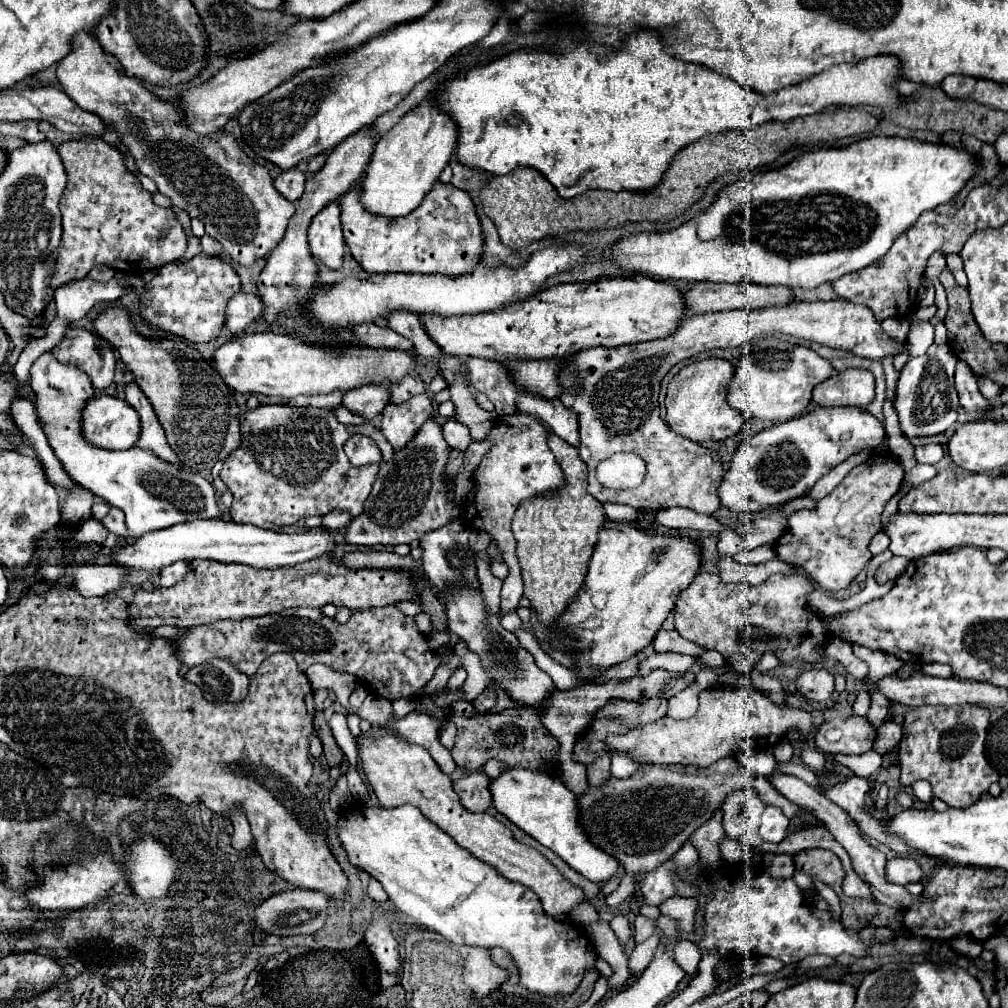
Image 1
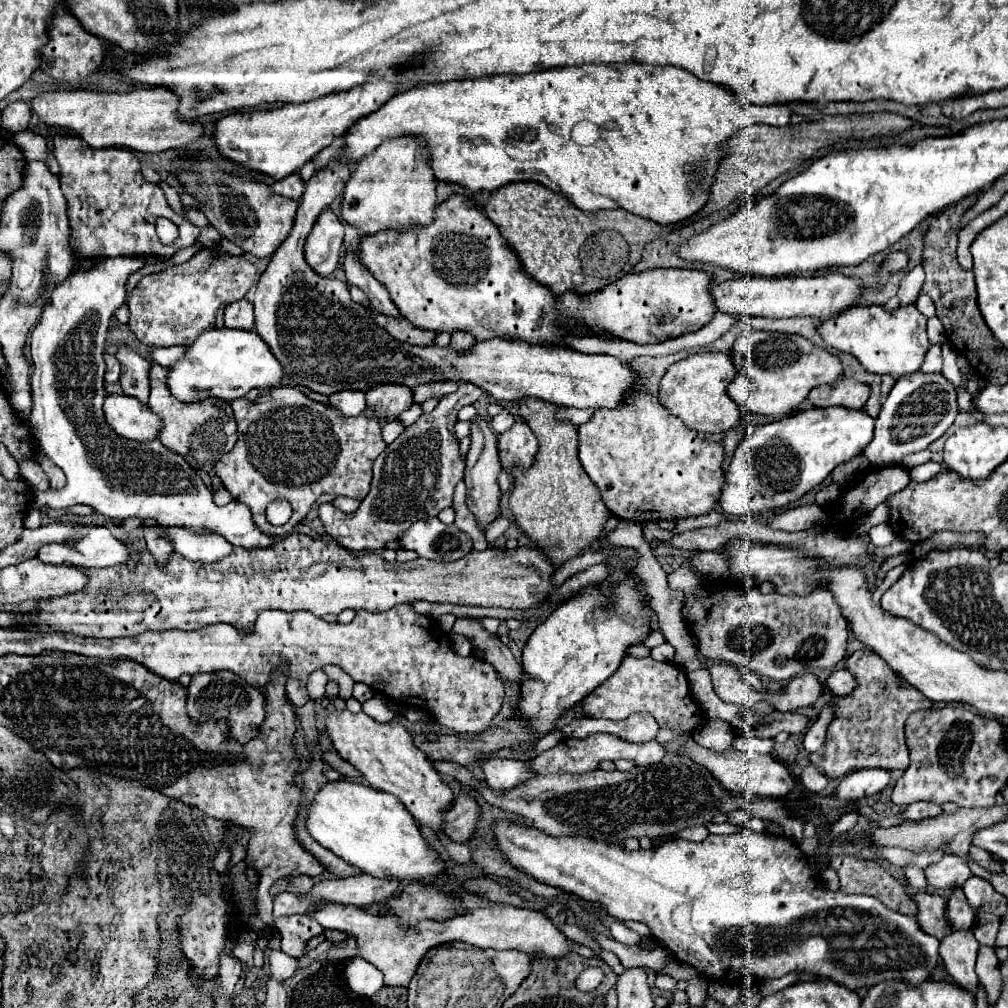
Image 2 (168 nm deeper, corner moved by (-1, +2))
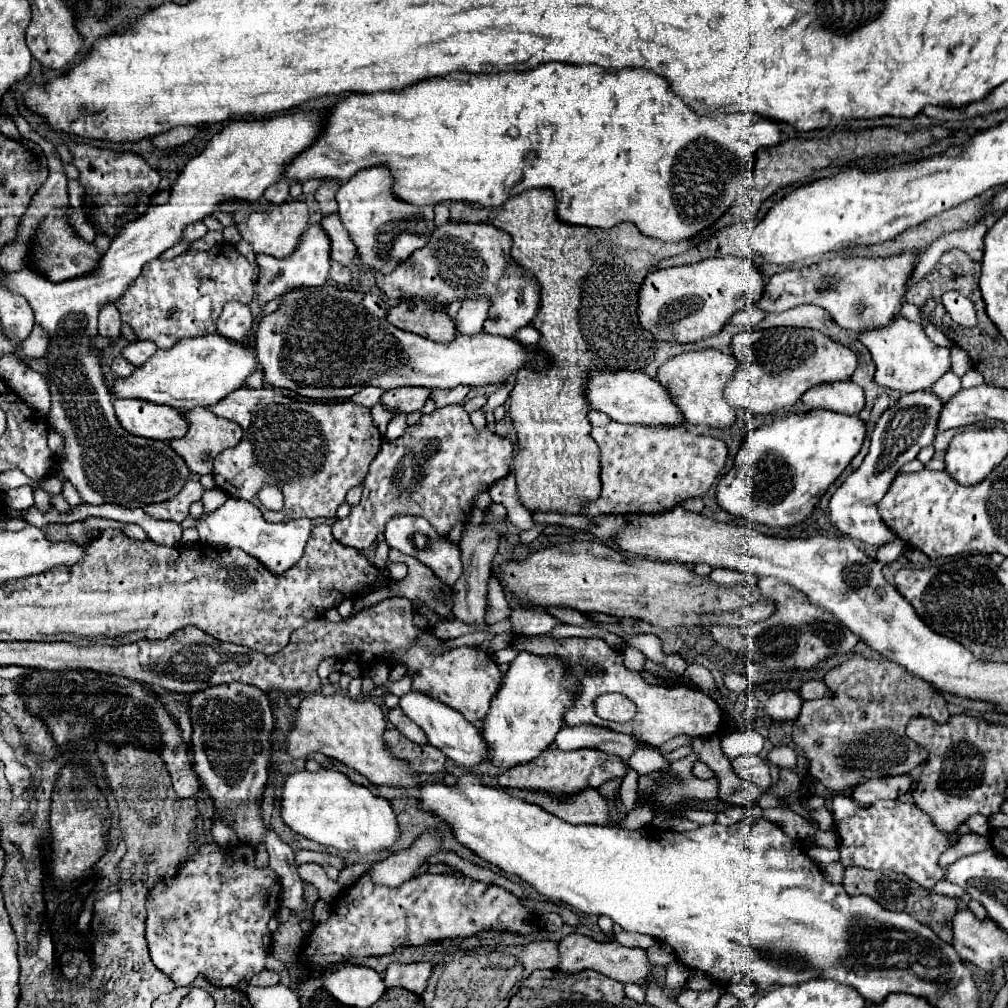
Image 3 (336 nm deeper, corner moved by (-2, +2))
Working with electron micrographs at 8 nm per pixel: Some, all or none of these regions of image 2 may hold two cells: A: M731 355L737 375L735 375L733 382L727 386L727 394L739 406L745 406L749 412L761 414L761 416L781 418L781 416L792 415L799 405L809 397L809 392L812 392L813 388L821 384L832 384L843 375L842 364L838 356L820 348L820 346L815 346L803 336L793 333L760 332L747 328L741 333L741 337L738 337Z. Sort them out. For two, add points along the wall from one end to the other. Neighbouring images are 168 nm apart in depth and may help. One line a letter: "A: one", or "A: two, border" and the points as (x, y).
A: one

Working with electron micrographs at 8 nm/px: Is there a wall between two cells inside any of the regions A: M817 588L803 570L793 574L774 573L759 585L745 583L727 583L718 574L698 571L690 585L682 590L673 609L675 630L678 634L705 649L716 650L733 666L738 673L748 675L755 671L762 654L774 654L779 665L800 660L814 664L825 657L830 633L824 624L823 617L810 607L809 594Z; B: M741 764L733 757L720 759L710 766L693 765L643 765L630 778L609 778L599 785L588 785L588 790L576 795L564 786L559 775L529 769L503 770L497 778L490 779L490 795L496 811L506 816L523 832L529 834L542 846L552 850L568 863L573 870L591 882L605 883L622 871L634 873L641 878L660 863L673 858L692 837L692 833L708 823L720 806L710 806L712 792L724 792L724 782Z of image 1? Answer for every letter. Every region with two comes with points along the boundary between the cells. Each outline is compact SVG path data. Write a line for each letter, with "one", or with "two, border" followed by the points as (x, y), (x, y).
A: one
B: two, border (577, 796), (576, 823), (583, 830), (588, 841), (611, 856), (620, 865), (622, 870)

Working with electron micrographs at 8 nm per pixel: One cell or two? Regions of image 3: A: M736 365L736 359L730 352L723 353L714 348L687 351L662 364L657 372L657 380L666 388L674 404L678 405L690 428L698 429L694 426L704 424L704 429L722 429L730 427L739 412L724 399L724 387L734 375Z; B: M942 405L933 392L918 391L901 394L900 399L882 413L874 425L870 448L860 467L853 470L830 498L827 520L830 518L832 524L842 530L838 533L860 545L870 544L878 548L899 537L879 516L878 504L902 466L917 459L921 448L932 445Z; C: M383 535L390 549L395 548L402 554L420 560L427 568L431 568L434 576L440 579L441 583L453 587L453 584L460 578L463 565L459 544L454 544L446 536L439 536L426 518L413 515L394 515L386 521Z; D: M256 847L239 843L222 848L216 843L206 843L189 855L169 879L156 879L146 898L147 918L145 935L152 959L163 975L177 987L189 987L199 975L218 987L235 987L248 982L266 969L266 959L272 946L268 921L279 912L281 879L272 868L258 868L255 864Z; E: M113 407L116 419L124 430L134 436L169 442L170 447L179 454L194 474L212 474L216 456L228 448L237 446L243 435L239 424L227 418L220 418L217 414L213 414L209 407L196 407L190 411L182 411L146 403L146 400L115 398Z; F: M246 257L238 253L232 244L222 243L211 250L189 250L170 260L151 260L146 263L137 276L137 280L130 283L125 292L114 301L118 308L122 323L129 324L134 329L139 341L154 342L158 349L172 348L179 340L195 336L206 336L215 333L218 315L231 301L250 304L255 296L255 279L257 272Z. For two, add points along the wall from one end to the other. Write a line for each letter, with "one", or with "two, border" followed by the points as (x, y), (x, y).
A: one
B: one
C: one
D: one
E: two, border (185, 411), (184, 416), (188, 425), (187, 431), (181, 437), (172, 439), (169, 442)
F: one

